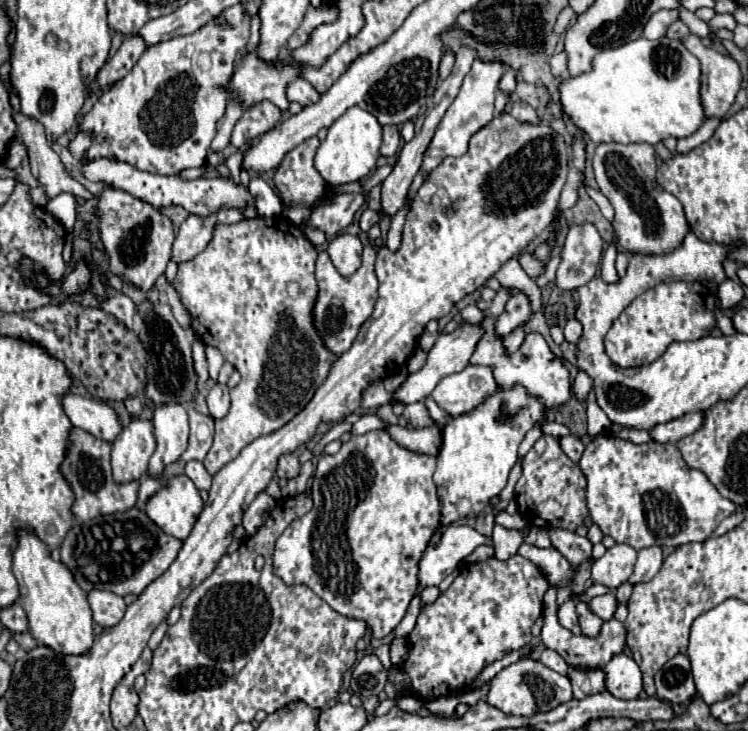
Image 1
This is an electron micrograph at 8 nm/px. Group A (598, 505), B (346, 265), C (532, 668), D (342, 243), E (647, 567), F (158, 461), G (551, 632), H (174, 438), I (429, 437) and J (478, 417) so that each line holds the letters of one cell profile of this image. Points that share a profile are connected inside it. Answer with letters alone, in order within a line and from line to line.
A
B D
C
E
F H
G
I
J

